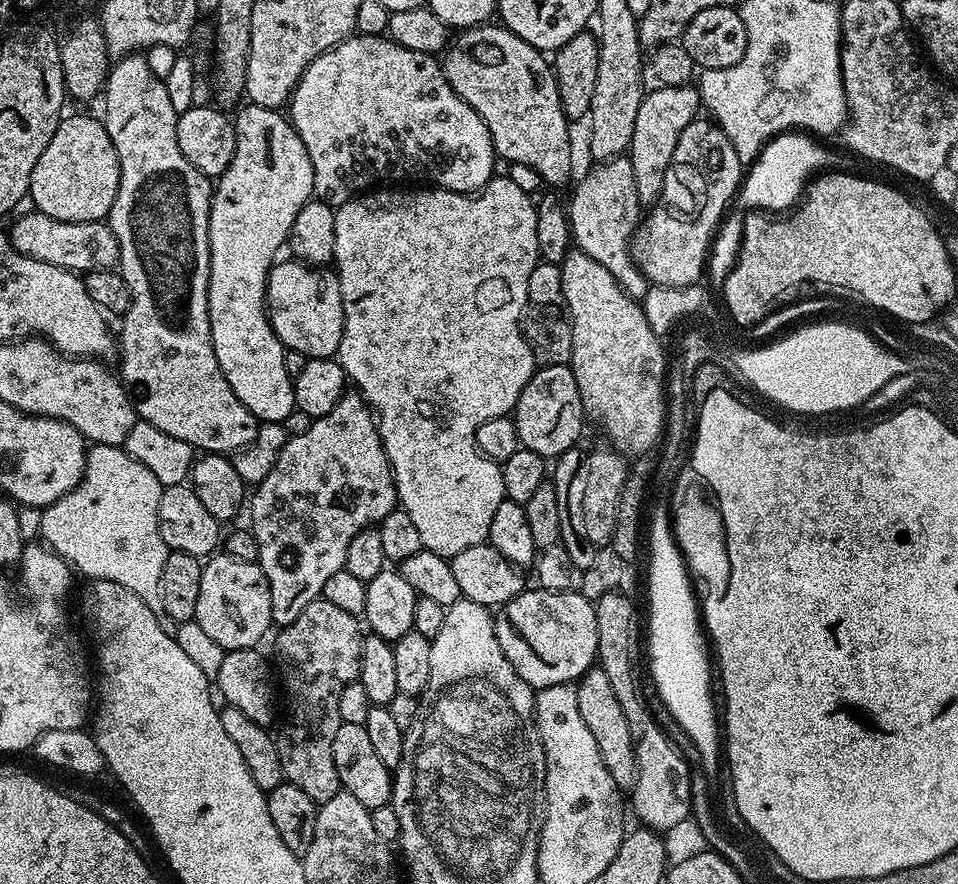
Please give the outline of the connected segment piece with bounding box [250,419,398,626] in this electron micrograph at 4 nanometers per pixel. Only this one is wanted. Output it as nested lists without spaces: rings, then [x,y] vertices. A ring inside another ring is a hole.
[[[313,419],[301,436],[289,436],[276,456],[274,470],[255,485],[250,496],[252,524],[250,531],[258,542],[256,560],[266,574],[270,586],[273,625],[294,622],[298,614],[312,600],[323,593],[330,574],[338,574],[344,567],[346,550],[363,528],[379,525],[397,507],[396,487],[392,467],[386,458],[382,442],[378,444],[344,444],[344,432],[332,432]]]

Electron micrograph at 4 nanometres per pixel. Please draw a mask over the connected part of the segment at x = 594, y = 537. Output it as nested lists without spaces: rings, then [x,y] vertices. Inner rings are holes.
[[[611,446],[596,448],[585,455],[578,466],[578,474],[574,474],[574,482],[570,482],[570,522],[590,543],[597,546],[611,545],[614,534],[615,519],[618,517],[619,494],[622,493],[623,482],[630,475],[630,469],[623,455]]]

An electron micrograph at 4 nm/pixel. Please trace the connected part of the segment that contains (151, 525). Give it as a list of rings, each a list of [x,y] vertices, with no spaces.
[[[92,444],[88,448],[88,457],[86,458],[86,466],[84,467],[84,477],[78,482],[78,486],[74,486],[72,492],[68,492],[62,498],[58,498],[58,502],[54,502],[49,508],[43,509],[39,513],[40,516],[40,536],[39,539],[43,541],[47,547],[56,552],[64,559],[67,564],[71,564],[73,569],[77,573],[80,572],[89,581],[93,580],[105,580],[106,582],[118,582],[118,586],[126,586],[126,590],[134,590],[134,594],[138,594],[138,598],[142,598],[142,602],[146,602],[146,606],[150,606],[150,610],[154,610],[154,614],[158,618],[158,626],[162,626],[162,630],[166,630],[166,634],[175,636],[177,625],[174,622],[174,618],[170,618],[162,610],[162,594],[160,593],[160,583],[162,582],[162,566],[166,566],[166,558],[170,549],[166,546],[166,542],[162,538],[160,533],[160,527],[158,526],[158,502],[162,498],[165,487],[160,484],[157,477],[146,468],[130,453],[125,452],[123,447],[114,444]]]

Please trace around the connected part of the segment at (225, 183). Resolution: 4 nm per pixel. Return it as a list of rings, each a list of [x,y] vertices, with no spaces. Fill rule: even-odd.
[[[245,103],[237,116],[236,149],[230,166],[215,181],[208,219],[208,249],[210,274],[208,275],[208,313],[218,366],[230,382],[230,390],[238,394],[242,406],[254,414],[257,421],[279,424],[296,411],[292,389],[293,377],[286,374],[284,343],[274,334],[268,321],[264,302],[268,271],[277,259],[276,251],[289,243],[292,227],[304,205],[313,199],[314,166],[310,154],[296,133],[291,119],[283,111]]]

